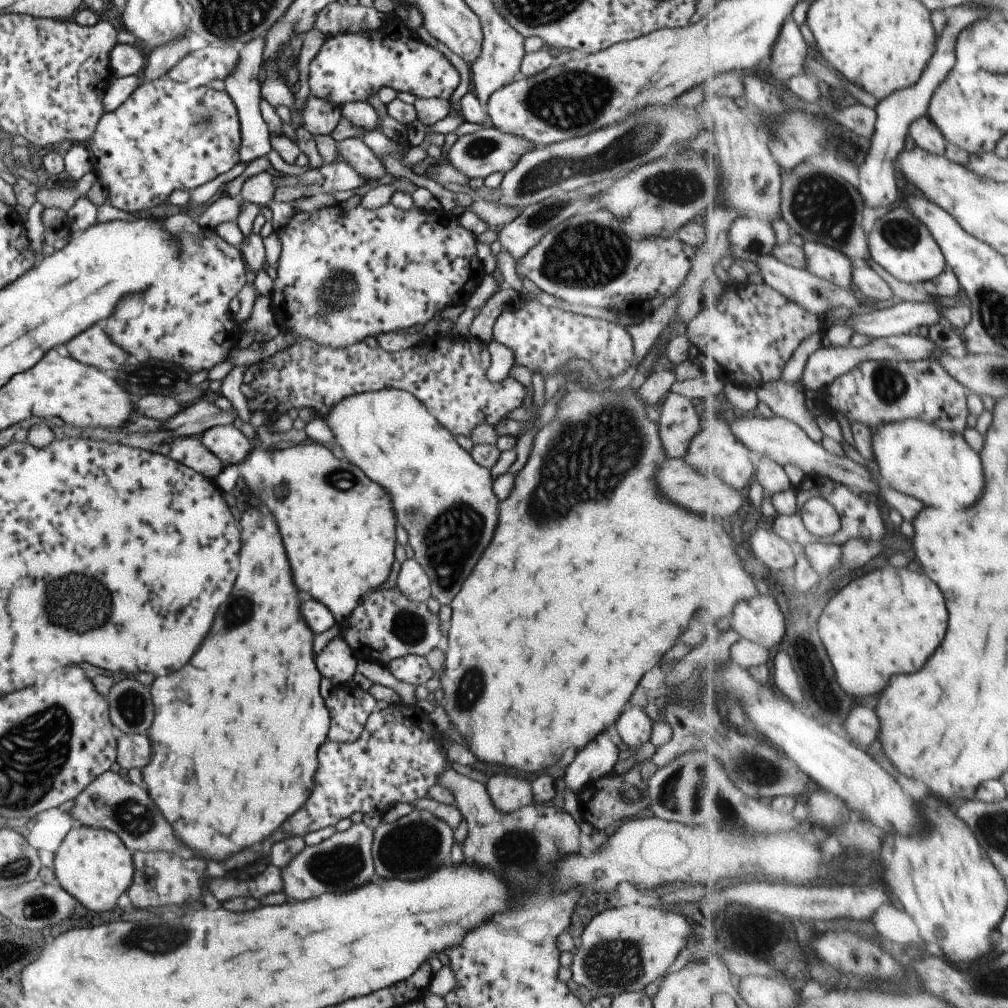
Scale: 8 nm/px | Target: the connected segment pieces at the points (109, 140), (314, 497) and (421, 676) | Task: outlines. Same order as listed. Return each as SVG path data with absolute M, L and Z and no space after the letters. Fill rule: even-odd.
M161 75L159 78L154 78L136 87L115 110L103 113L97 121L93 138L90 141L89 148L86 150L89 153L91 172L93 172L95 178L99 179L101 186L106 190L109 204L115 206L117 210L137 214L137 212L145 212L147 208L161 204L174 190L190 191L203 183L212 181L219 174L223 174L223 172L227 172L232 166L235 166L238 163L240 134L235 105L225 91L214 90L208 85L193 87L185 83L175 82L167 75Z
M249 365L232 367L220 380L220 391L238 412L237 416L243 422L240 431L247 439L252 438L256 446L242 464L223 469L213 482L219 482L219 478L241 476L250 494L263 498L263 504L275 516L277 528L281 532L283 548L291 566L295 586L324 604L331 612L335 624L338 624L349 618L351 611L360 603L366 592L381 586L390 574L396 543L396 518L393 507L389 504L389 496L385 496L385 490L381 490L375 482L365 478L365 474L359 468L351 466L349 461L333 454L325 444L296 444L283 450L268 450L261 447L254 438L254 428L248 424L251 415L248 413L246 398L239 391L241 375L246 368L249 369Z
M407 655L390 660L386 665L395 680L413 685L425 685L432 676L431 668L425 658L419 655Z

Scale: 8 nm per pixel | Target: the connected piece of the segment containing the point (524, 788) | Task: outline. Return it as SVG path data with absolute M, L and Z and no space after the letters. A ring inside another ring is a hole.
M501 772L490 776L484 785L498 811L510 813L531 802L531 786L523 778Z

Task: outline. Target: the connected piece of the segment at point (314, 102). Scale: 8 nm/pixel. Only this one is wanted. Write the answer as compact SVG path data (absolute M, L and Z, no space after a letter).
M309 93L300 114L300 124L307 132L329 135L339 120L340 108Z

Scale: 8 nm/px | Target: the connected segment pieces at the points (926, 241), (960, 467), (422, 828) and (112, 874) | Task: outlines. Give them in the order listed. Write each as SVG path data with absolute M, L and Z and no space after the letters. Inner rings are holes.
M894 208L876 219L869 233L870 256L899 281L911 285L934 281L948 269L947 260L932 232L909 208Z
M921 419L885 423L871 429L872 448L885 485L920 500L929 508L969 508L985 490L981 451L971 448L962 433L946 431Z
M414 809L391 823L379 822L373 834L370 855L379 878L417 880L449 862L453 832L447 824L425 809Z
M78 824L70 828L58 846L52 871L55 882L85 908L93 912L111 910L119 894L130 885L132 852L114 832Z

